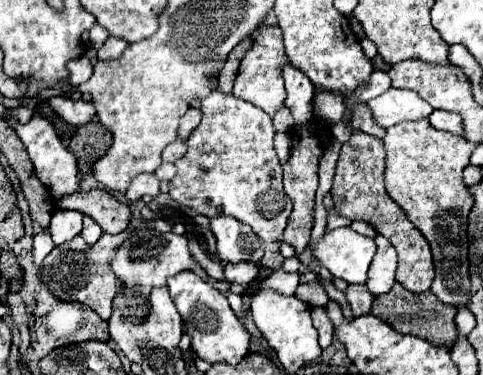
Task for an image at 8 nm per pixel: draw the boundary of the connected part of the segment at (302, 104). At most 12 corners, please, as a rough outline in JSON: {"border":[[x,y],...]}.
{"border":[[285,67],[285,105],[295,125],[313,115],[315,87],[297,69]]}

